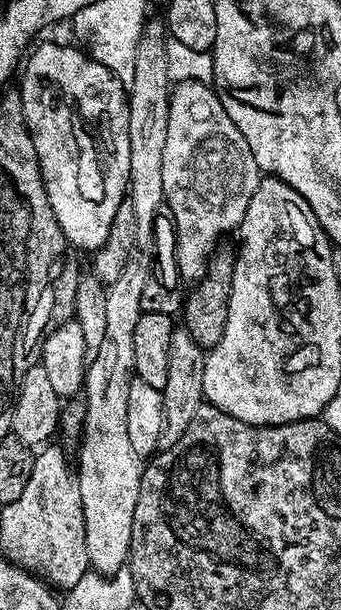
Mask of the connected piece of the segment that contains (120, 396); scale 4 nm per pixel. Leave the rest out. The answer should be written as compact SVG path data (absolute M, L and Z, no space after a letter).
M157 17L155 19L148 19L145 23L145 28L141 33L138 40L137 50L135 54L135 73L133 80L129 83L127 90L129 96L128 102L128 136L131 140L131 172L129 173L129 188L127 191L127 203L135 210L136 223L141 222L141 246L145 246L145 254L133 254L133 262L129 263L129 270L123 270L119 278L107 286L105 291L105 303L107 304L107 332L103 332L103 344L99 344L99 348L92 351L91 357L87 362L87 369L85 372L85 384L83 387L84 398L83 405L85 408L85 424L81 438L81 466L76 467L75 473L77 475L77 483L79 484L79 496L83 500L83 524L85 525L85 535L87 536L87 556L89 557L89 565L92 569L104 576L115 575L121 568L126 567L129 559L129 549L131 548L131 524L135 520L135 504L139 504L139 488L141 487L141 471L143 469L143 460L135 452L134 446L131 445L130 438L127 437L127 388L131 388L134 380L133 361L135 360L135 344L133 343L133 333L135 332L135 320L139 320L139 316L143 313L141 308L141 297L143 296L143 288L150 285L151 271L153 269L153 221L157 219L159 207L164 203L165 193L163 192L163 144L167 142L167 120L169 119L170 112L170 93L173 81L169 76L168 68L168 41L167 41L167 27L164 19Z

